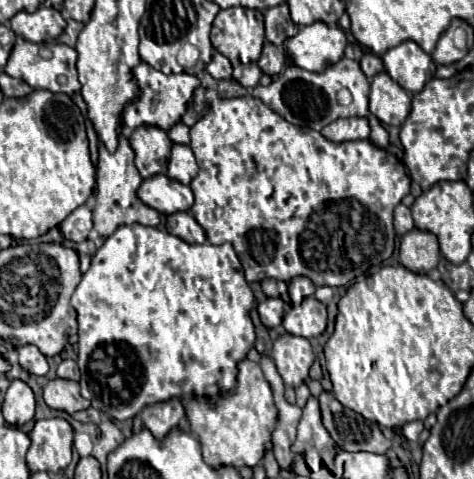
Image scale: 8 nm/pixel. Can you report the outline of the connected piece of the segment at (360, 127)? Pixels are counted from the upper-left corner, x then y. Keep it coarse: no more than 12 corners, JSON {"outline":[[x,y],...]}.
{"outline":[[363,117],[337,119],[321,129],[327,141],[343,143],[369,137]]}

